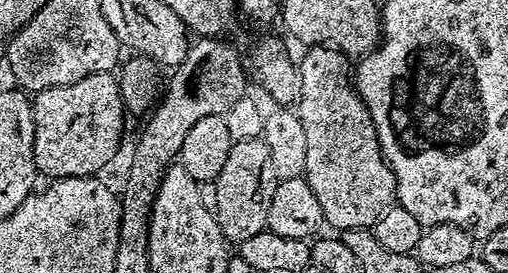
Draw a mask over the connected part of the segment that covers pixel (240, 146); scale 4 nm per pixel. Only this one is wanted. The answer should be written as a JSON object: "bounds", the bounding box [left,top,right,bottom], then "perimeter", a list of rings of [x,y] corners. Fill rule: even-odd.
{"bounds":[211,140,277,243],"perimeter":[[[264,140],[234,141],[231,155],[227,155],[227,163],[223,163],[223,171],[219,171],[211,185],[217,202],[216,219],[226,242],[240,243],[251,239],[251,235],[266,232],[267,210],[271,208],[271,195],[275,195],[277,182],[275,166],[271,164]]]}

